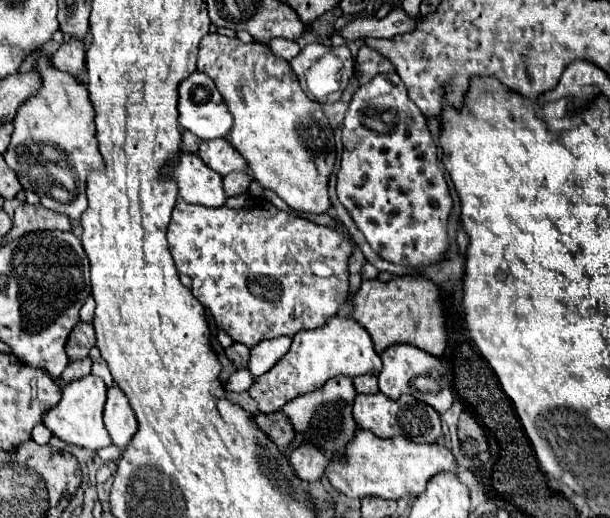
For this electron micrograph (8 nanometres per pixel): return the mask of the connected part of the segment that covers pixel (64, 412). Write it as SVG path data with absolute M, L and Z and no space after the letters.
M85 375L85 377L73 379L73 381L63 385L59 403L43 413L43 425L55 437L59 437L61 441L65 441L69 445L77 445L77 447L93 449L93 451L109 447L111 445L111 437L109 437L109 433L105 429L105 423L103 423L105 395L107 395L107 387L105 387L105 383L99 377Z

